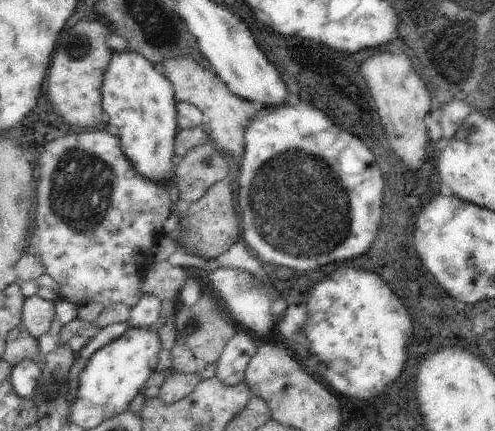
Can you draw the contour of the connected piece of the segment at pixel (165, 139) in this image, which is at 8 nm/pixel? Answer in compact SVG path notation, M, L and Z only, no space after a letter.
M114 50L102 83L105 119L120 131L120 150L134 166L134 170L146 180L170 184L174 192L176 166L172 158L175 155L174 141L177 133L176 103L173 84L161 69L146 60L142 54L130 50Z

